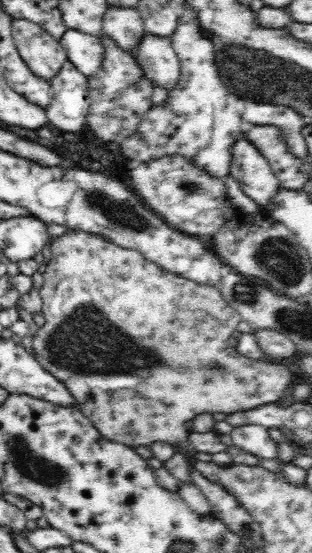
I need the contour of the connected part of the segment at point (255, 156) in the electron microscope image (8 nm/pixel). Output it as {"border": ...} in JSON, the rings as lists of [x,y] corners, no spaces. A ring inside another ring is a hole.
{"border":[[[247,125],[236,135],[229,147],[230,174],[238,179],[242,190],[254,197],[261,209],[266,209],[267,197],[278,187],[267,159],[249,139]]]}

